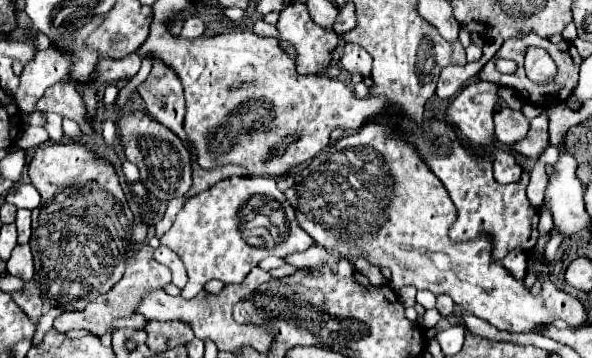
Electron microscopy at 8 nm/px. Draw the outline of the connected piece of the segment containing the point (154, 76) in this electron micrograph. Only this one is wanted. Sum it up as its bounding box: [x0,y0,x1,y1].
[137,60,187,142]

